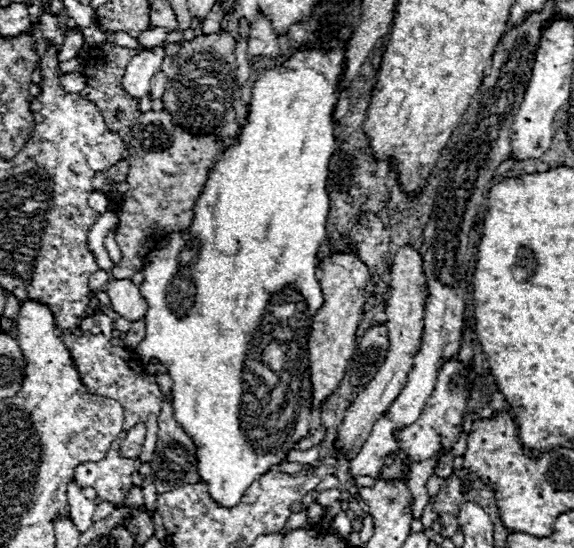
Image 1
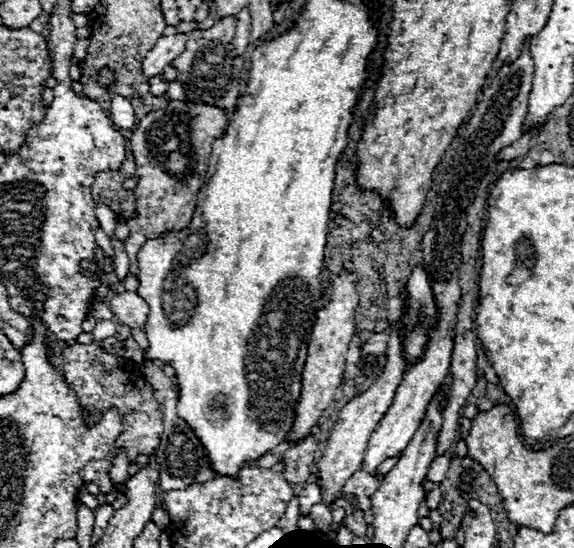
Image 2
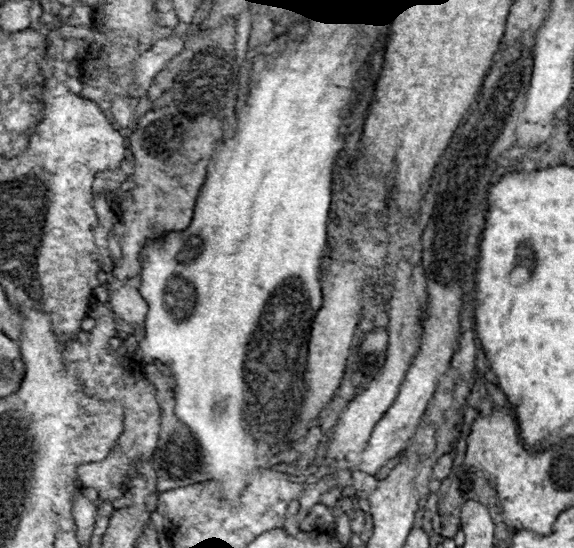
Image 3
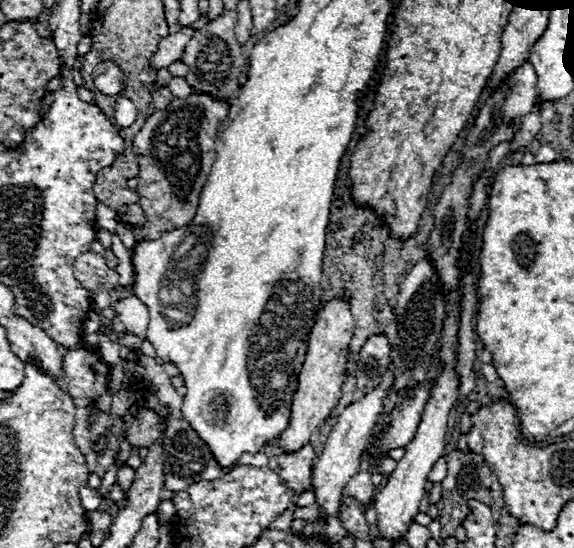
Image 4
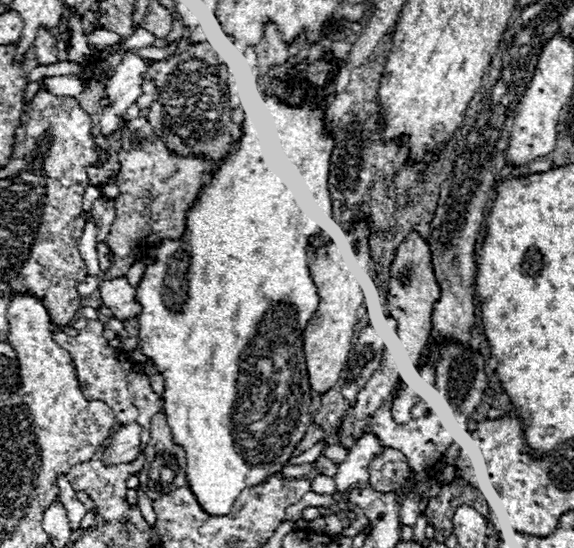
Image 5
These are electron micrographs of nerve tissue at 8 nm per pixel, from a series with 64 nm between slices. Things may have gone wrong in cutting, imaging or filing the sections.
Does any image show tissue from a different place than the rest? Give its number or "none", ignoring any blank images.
none

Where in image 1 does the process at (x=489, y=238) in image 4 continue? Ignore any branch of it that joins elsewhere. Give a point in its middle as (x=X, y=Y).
(x=552, y=311)

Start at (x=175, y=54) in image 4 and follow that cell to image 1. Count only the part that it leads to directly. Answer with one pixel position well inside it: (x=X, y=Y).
(x=146, y=65)

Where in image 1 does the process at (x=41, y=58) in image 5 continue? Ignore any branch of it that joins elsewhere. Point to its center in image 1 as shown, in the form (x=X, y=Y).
(x=49, y=23)

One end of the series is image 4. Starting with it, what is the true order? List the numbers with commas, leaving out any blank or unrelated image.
4, 2, 3, 1, 5

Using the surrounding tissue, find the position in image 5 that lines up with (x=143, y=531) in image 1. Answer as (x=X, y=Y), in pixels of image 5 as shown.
(x=136, y=535)

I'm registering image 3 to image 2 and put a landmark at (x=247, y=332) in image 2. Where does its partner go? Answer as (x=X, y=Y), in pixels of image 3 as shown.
(x=247, y=332)

